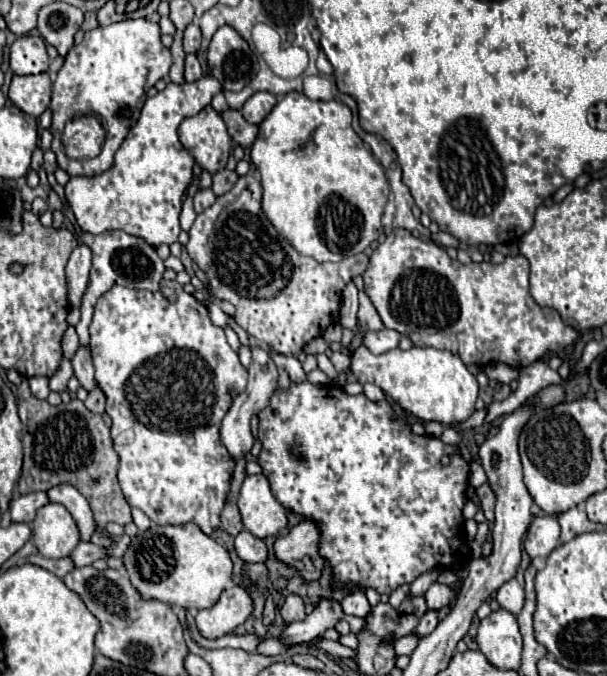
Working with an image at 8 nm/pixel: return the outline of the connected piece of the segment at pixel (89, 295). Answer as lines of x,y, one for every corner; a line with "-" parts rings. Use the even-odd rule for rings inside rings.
106,231
100,235
80,233
80,243
88,245
92,249
92,255
94,255
92,257
92,269
90,269
90,283
88,283
88,289
82,297
82,305
80,305
80,321
74,327
78,337
80,337
80,343
88,345
88,341
90,341
88,327
90,327
90,321
94,315
94,305
100,299
100,295
104,295
114,285
122,285
128,289
158,291
166,267
164,267
164,261
158,257
158,253
152,245
148,245
140,237
126,235
122,231

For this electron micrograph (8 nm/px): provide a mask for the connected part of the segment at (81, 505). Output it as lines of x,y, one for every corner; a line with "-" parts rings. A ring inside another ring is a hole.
56,485
54,489
48,489
48,499
52,503
60,503
64,505
70,515
74,517
74,521
78,523
78,529
80,529
80,537
84,541
90,539
90,535
94,533
96,525
94,525
94,519
92,519
92,511
90,511
90,505
88,501
78,493
78,489
74,489
72,485

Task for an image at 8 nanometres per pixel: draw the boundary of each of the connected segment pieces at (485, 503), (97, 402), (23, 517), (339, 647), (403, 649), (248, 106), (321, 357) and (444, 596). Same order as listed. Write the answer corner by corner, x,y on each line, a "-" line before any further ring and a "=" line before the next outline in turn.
484,483
482,487
478,487
476,491
478,491
480,499
482,499
482,511
484,511
486,519
488,519
490,523
494,523
494,491
490,489
488,483
=
94,387
90,393
88,393
88,397
86,397
86,401
84,401
84,405
90,409
90,411
94,411
94,413
104,413
104,401
106,401
106,397
104,397
104,393
98,389
98,387
=
26,493
10,503
12,523
32,523
36,511
46,503
46,493
=
320,639
320,647
326,649
330,655
336,655
336,657
350,657
350,659
356,657
356,651
350,647
344,647
342,643
332,643
326,639
=
406,635
394,643
394,651
396,651
396,655
410,655
416,649
416,645
418,645
418,637
=
266,91
254,93
254,95
244,103
242,115
246,117
246,121
258,125
258,123
272,111
272,107
276,105
276,101
278,101
278,99
276,99
276,95
272,95
272,93
266,93
=
318,353
318,355
316,355
316,359
318,359
318,369
322,369
322,371
324,371
324,373
326,373
326,375
328,375
332,381
334,381
338,373
336,373
336,369
334,369
332,361
330,361
330,359
328,359
324,353
=
434,583
426,593
426,605
428,605
428,611
440,611
444,605
450,603
450,599
454,597
452,589
448,585
440,585
440,583

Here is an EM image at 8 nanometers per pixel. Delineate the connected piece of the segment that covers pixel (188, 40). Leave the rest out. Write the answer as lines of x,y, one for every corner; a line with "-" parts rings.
190,23
184,31
184,51
186,53
196,53
198,47
200,47
200,41
202,41
202,31
196,23

